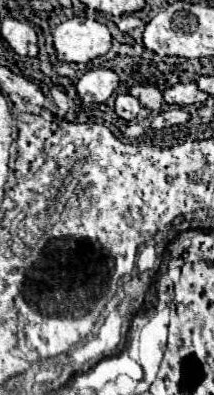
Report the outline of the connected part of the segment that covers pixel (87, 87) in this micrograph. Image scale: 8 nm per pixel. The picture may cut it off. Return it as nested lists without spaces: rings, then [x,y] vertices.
[[[97,68],[85,72],[75,84],[81,102],[85,104],[103,104],[119,86],[119,76],[113,70]]]

